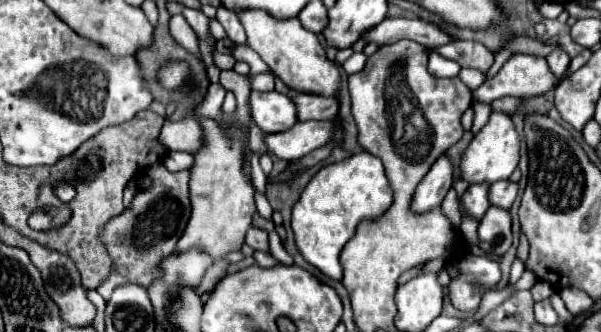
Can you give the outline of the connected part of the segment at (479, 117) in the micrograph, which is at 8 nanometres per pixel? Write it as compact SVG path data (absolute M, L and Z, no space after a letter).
M475 103L475 105L473 105L473 109L475 109L475 121L473 121L471 133L473 133L473 135L477 135L477 133L483 129L483 125L487 123L489 113L491 113L491 107L489 107L489 105L485 105L485 103Z

